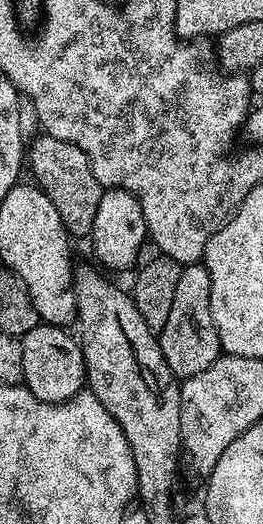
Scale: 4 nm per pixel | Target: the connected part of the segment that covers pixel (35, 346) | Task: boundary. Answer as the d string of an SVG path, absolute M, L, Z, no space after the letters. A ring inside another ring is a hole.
M40 323L32 327L20 339L24 355L24 375L22 380L28 391L44 403L60 403L83 392L86 385L86 364L82 358L82 346L73 332L58 325Z

